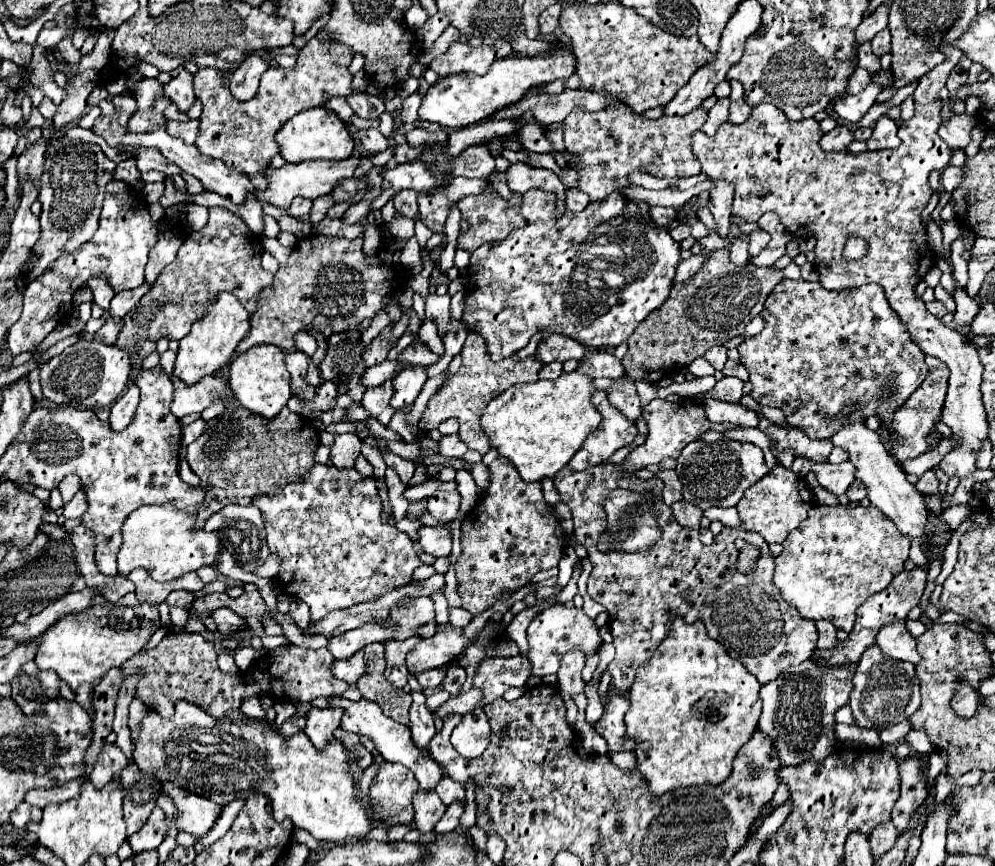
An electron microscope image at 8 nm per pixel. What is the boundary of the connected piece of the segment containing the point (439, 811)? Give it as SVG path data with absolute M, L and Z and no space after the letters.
M420 790L414 800L414 828L420 830L420 834L432 832L436 822L444 816L446 806L436 796L436 792L424 792Z

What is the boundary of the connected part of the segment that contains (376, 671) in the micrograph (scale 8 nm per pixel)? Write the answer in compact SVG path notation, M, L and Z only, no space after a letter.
M380 642L368 644L364 648L366 674L356 682L358 690L364 698L376 702L388 718L394 718L400 724L408 724L408 708L412 704L412 696L406 690L392 688L388 680L384 680L384 646Z

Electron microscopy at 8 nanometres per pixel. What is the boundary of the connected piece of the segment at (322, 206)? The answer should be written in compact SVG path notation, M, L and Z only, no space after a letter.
M329 194L320 196L320 198L313 200L313 205L309 213L310 224L316 226L316 224L326 216L326 212L328 212L329 208L334 204L335 202Z

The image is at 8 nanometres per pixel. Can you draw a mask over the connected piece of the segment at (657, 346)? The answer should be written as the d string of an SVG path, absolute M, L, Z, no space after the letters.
M726 248L714 250L690 280L674 284L668 300L638 324L628 338L628 352L622 358L626 374L632 380L654 384L664 376L684 372L686 366L704 356L708 348L740 336L746 324L760 312L760 308L764 308L764 296L768 296L780 280L801 278L800 266L796 262L782 270L774 266L734 266L728 260L728 254Z

